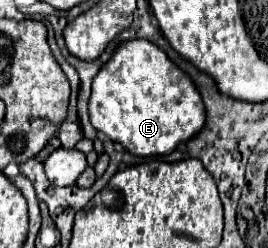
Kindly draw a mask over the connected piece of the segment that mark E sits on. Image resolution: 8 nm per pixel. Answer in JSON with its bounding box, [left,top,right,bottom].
[88,38,204,156]

